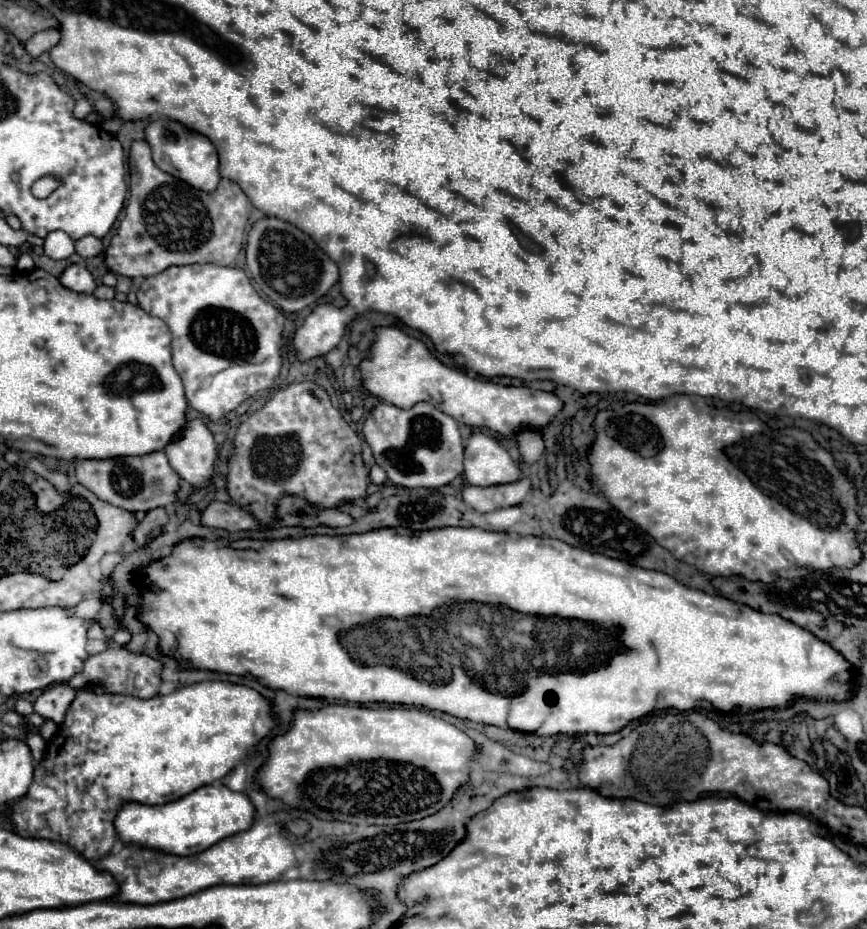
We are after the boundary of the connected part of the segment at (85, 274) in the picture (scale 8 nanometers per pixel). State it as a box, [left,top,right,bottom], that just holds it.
[59,264,97,294]

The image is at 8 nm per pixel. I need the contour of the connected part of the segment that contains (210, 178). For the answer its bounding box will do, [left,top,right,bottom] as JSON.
[145,118,221,194]

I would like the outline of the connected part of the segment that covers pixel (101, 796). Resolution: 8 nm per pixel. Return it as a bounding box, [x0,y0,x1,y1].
[5,682,273,860]

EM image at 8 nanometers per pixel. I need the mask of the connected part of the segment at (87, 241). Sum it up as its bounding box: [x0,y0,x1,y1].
[75,236,103,258]

